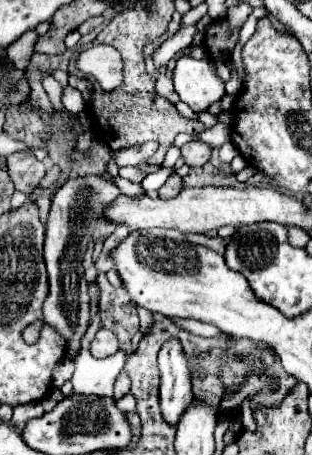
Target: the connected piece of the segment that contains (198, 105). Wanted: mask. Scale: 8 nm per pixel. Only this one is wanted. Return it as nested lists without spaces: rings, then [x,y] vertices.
[[[180,59],[174,69],[174,87],[184,103],[190,105],[194,113],[208,111],[212,103],[222,101],[226,95],[224,81],[218,77],[216,67],[208,59]]]

